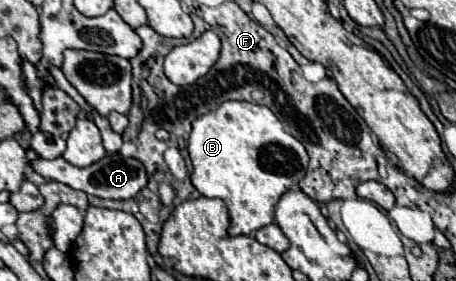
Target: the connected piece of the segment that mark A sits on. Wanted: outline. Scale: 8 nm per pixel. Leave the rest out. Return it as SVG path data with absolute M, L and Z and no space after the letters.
M28 148L28 162L30 166L42 174L48 180L54 182L62 182L74 190L86 192L90 196L98 196L98 198L108 198L108 200L130 200L134 198L142 188L146 188L150 176L146 172L146 166L136 160L136 158L122 158L120 154L106 154L102 160L86 166L86 168L74 168L70 162L66 162L64 158L54 158L54 160L44 160L38 158L32 148Z

